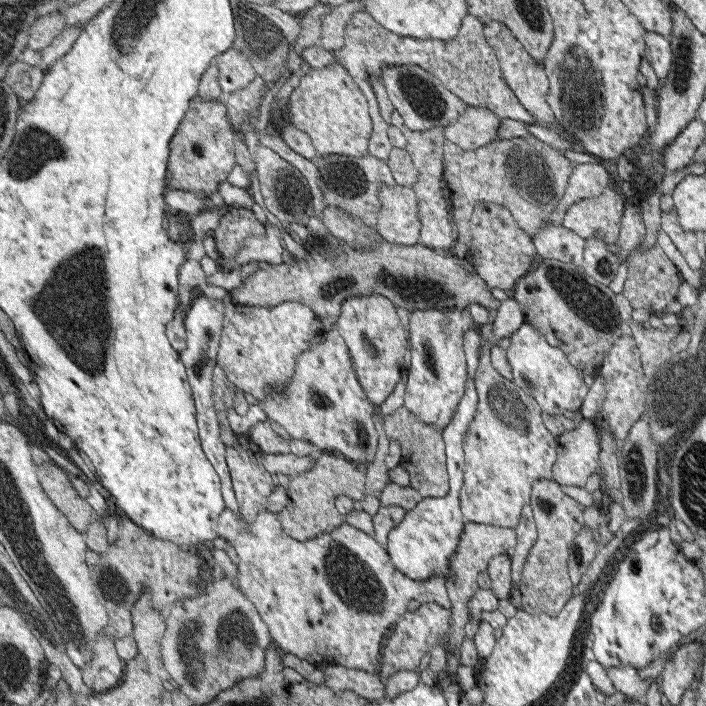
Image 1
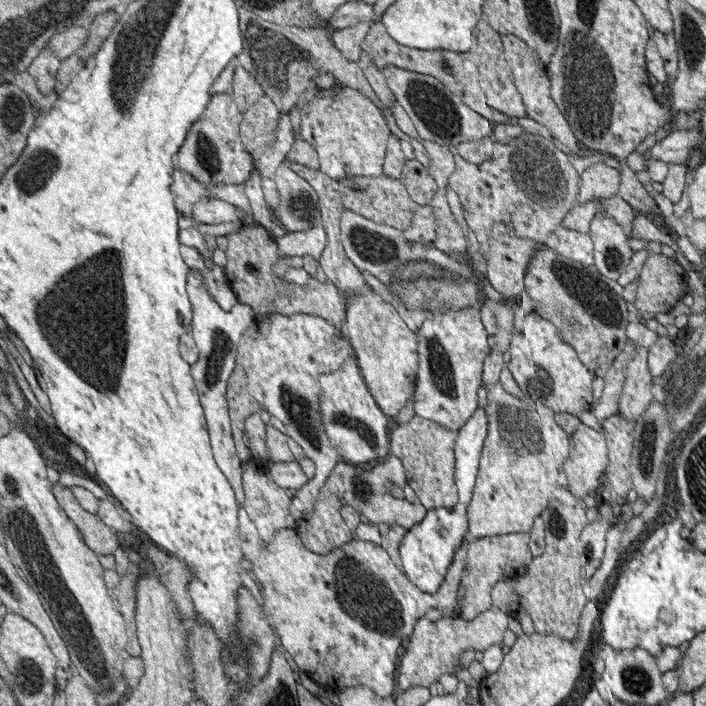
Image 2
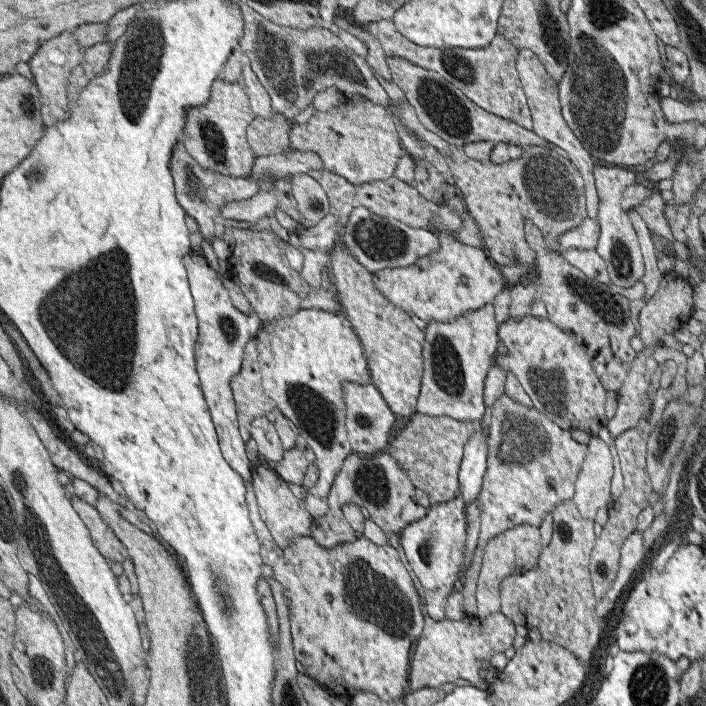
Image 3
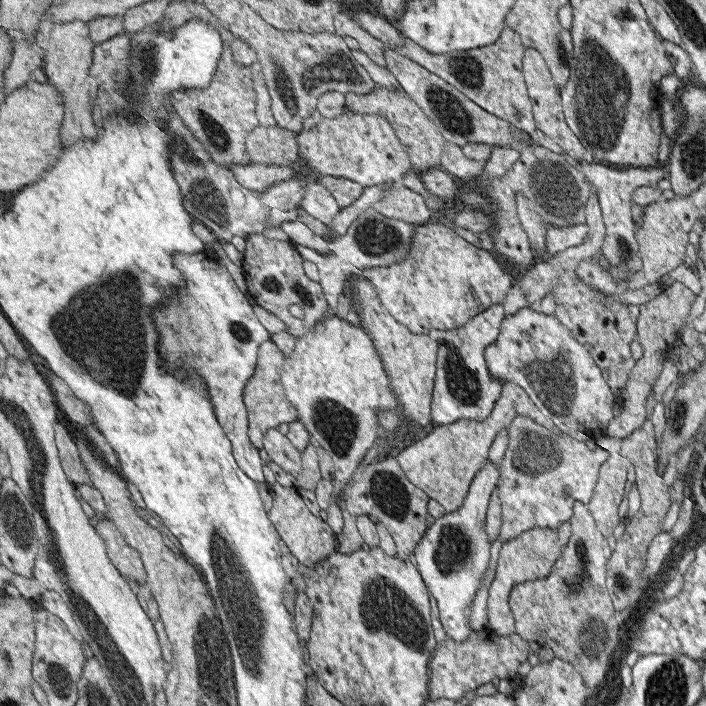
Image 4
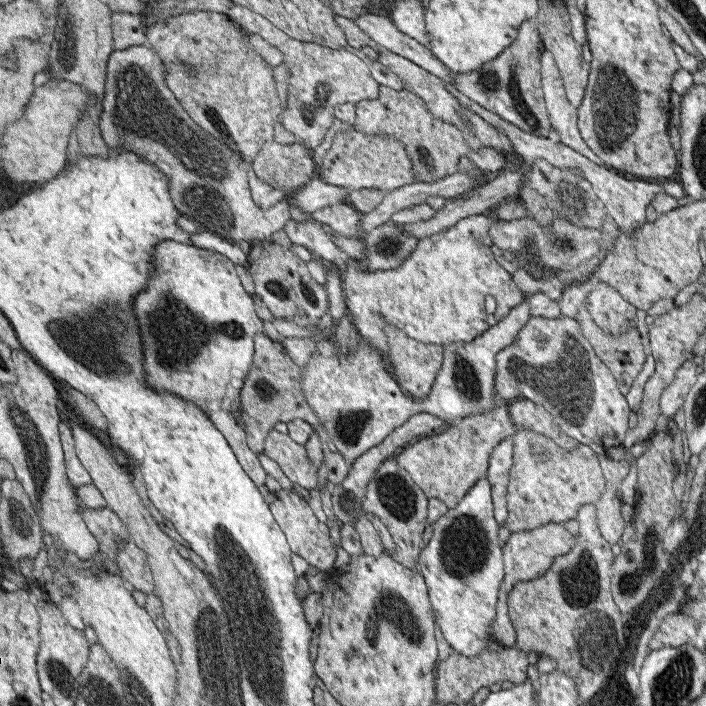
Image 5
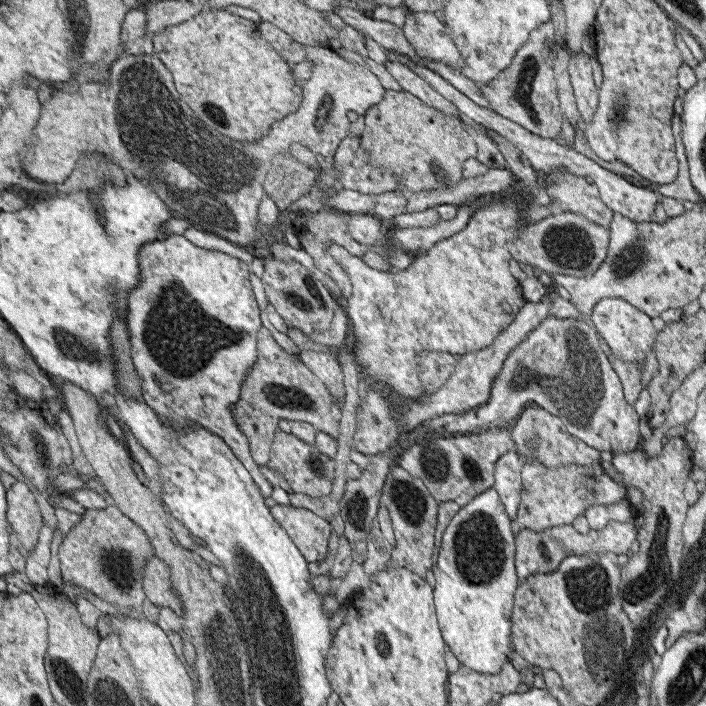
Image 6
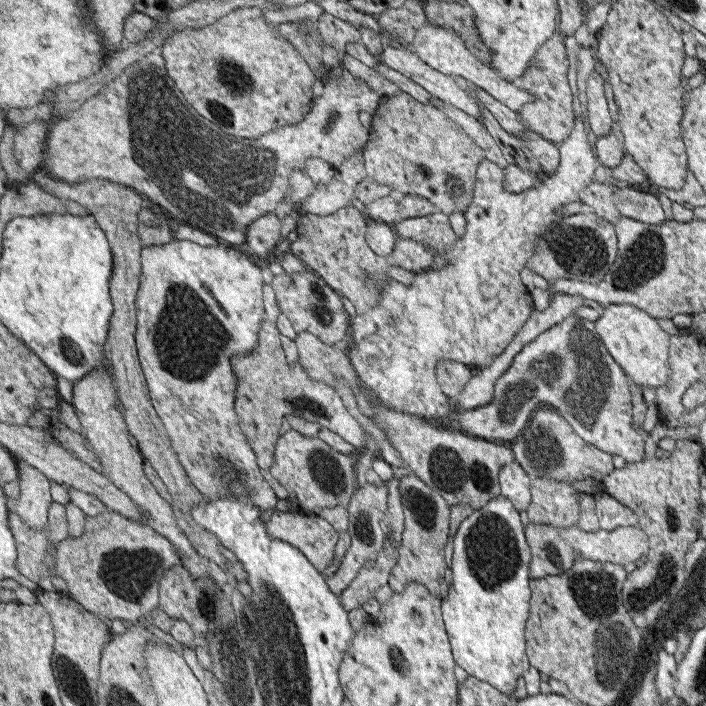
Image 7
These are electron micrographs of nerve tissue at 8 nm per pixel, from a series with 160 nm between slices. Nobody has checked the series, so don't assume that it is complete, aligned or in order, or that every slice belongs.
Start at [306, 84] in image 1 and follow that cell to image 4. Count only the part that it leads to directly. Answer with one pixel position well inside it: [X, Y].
[362, 147]

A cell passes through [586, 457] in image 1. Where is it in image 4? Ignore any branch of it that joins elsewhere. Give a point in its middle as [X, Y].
[610, 490]

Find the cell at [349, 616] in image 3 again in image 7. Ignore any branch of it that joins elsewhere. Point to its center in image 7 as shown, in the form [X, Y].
[400, 668]

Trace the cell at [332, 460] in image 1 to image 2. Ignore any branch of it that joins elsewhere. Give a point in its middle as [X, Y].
[367, 490]

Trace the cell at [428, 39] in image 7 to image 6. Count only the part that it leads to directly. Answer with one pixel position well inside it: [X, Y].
[426, 31]

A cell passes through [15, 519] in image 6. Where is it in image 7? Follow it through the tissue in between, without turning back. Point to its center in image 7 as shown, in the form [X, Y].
[36, 490]

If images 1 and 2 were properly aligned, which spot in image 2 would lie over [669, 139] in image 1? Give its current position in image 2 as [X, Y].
[667, 131]

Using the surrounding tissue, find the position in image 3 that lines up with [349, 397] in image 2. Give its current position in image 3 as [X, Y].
[347, 389]

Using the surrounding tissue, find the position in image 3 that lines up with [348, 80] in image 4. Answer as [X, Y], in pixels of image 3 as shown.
[354, 84]

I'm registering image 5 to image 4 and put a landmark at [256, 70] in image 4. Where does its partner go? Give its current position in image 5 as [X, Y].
[262, 74]

